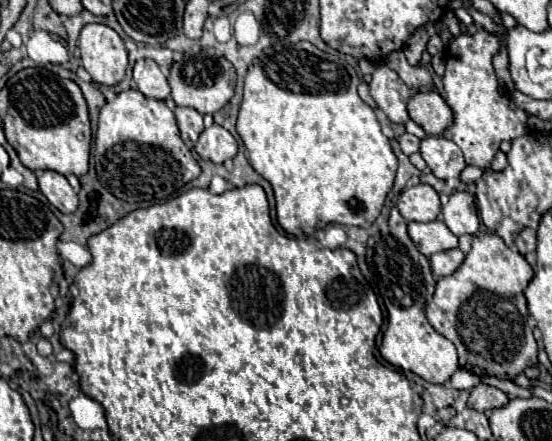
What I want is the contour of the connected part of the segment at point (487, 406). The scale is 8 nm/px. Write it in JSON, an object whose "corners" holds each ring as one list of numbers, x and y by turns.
{"corners":[[477,384,471,392,469,392,469,406,485,412,485,410,493,410,499,406,505,406,509,402,507,394,501,392,495,386,487,386,487,384]]}

